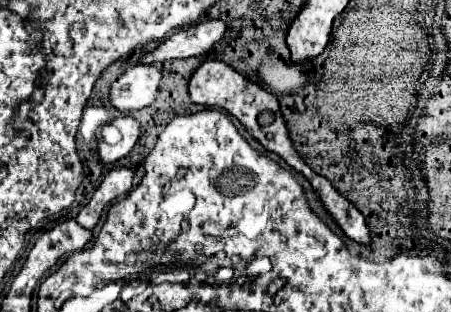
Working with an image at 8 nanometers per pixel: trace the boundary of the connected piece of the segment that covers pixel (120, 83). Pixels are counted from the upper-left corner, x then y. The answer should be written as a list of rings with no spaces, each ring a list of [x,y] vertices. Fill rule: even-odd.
[[[135,65],[111,85],[109,99],[123,113],[137,111],[157,99],[161,83],[163,73],[155,65]]]

